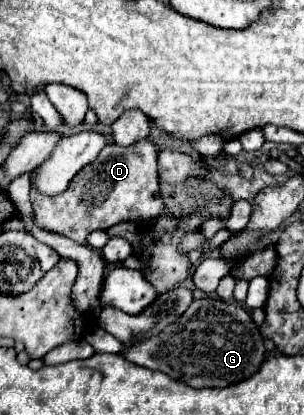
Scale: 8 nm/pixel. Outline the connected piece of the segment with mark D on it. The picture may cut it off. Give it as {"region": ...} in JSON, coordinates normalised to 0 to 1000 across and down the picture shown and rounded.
{"region":[[[487,330],[421,354],[355,345],[303,393],[289,393],[283,402],[270,402],[270,412],[250,417],[211,465],[138,470],[118,451],[99,455],[112,537],[145,557],[276,586],[283,571],[316,552],[342,557],[401,533],[441,533],[467,542],[474,533],[513,528],[546,504],[533,475],[520,470],[526,455],[513,378],[520,349],[500,345]]]}

